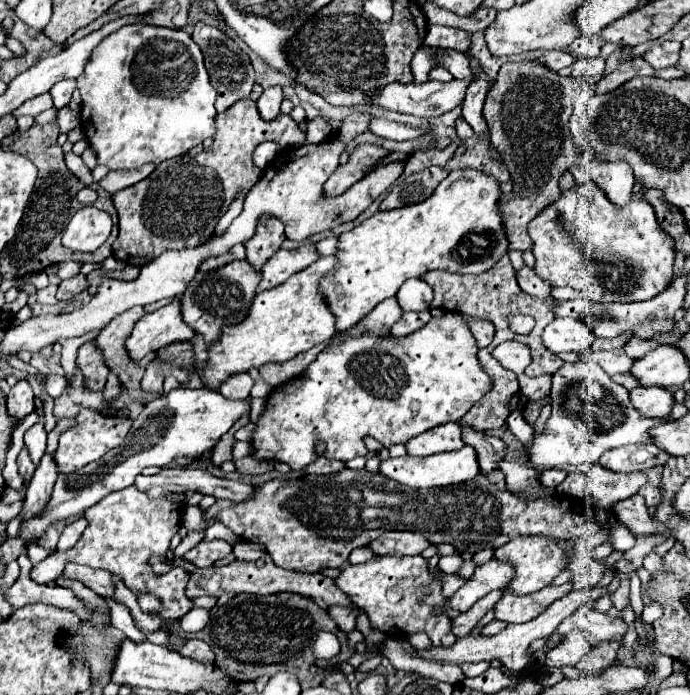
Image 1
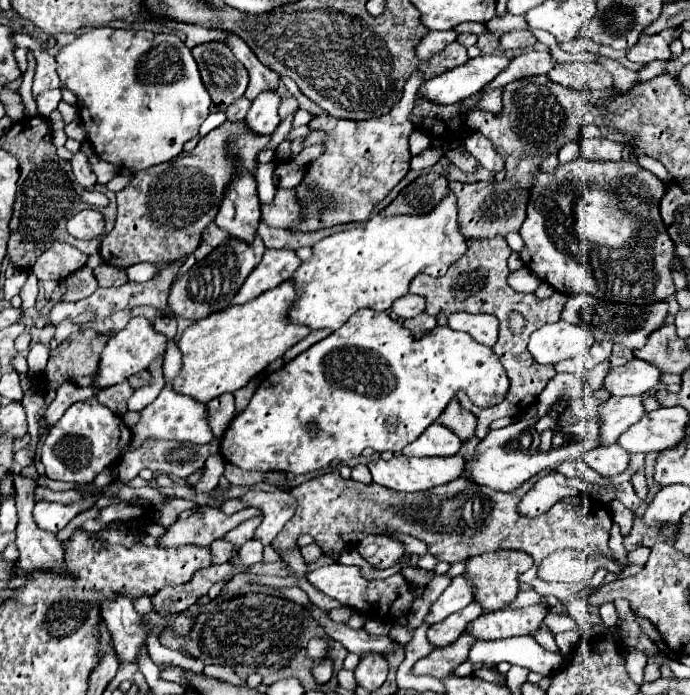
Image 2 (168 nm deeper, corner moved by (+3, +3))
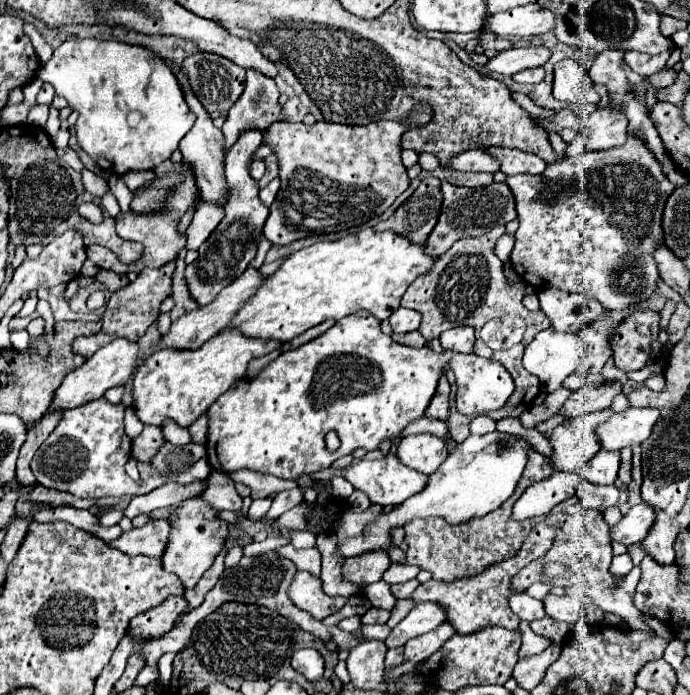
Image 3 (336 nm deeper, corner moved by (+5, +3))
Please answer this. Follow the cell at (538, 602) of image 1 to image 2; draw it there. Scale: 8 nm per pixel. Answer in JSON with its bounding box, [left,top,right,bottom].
[466,602,548,640]

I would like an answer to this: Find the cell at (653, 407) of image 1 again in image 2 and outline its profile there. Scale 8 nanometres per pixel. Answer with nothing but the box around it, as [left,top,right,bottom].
[600,396,644,444]

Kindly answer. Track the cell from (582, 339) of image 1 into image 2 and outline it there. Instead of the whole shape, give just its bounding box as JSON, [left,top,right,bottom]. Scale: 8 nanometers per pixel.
[528,320,594,364]

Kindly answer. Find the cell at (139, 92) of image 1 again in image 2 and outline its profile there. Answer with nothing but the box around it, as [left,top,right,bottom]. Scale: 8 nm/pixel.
[56,28,210,170]

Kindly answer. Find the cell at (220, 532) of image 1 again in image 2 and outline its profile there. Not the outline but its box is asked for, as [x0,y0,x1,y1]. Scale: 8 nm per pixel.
[222,518,262,546]

